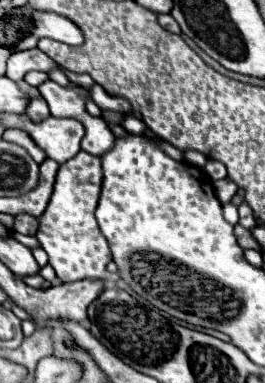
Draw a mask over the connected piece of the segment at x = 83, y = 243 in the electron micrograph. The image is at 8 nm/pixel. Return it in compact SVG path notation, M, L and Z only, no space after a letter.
M80 150L72 160L64 162L56 174L54 194L50 198L48 208L40 216L40 228L36 238L50 256L50 264L62 282L84 278L108 278L106 264L112 260L112 254L94 218L94 210L102 190L102 180L104 172L100 156L88 154L84 150Z

